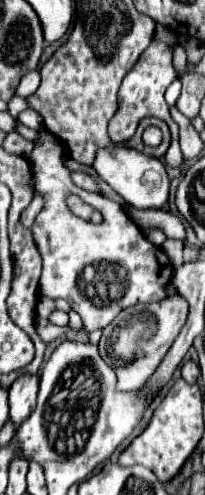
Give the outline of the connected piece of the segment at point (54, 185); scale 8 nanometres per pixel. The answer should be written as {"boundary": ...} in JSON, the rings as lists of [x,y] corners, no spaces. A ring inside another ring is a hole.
{"boundary":[[[40,130],[40,140],[44,142],[40,142],[40,146],[36,146],[36,150],[30,154],[34,188],[46,200],[44,210],[32,224],[32,234],[42,254],[40,292],[52,300],[70,300],[88,332],[106,328],[124,308],[140,302],[164,300],[168,296],[166,288],[174,272],[166,252],[154,246],[142,234],[142,230],[134,226],[132,218],[126,216],[122,206],[100,194],[86,192],[72,182],[68,168],[62,164],[62,148],[56,142],[56,136]],[[68,194],[76,194],[86,204],[96,206],[96,210],[100,210],[104,216],[102,224],[90,224],[74,216],[66,206]]]}

